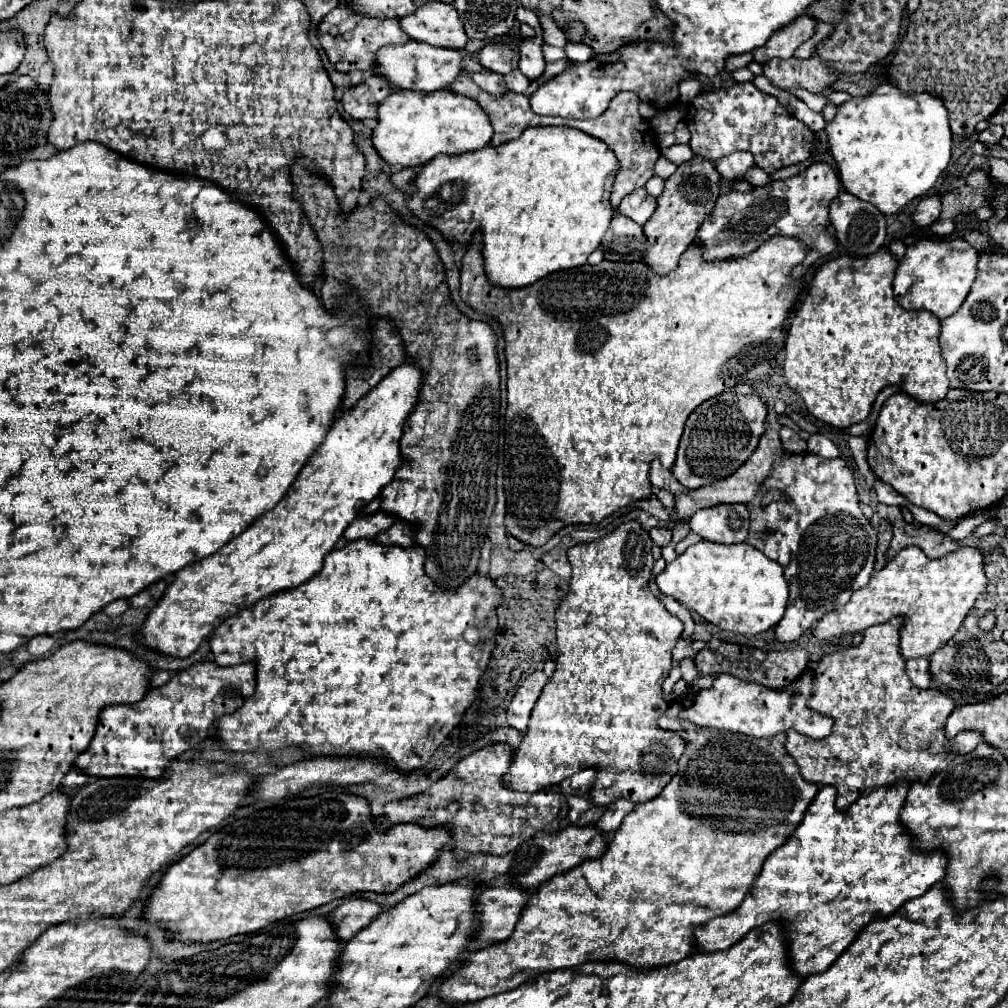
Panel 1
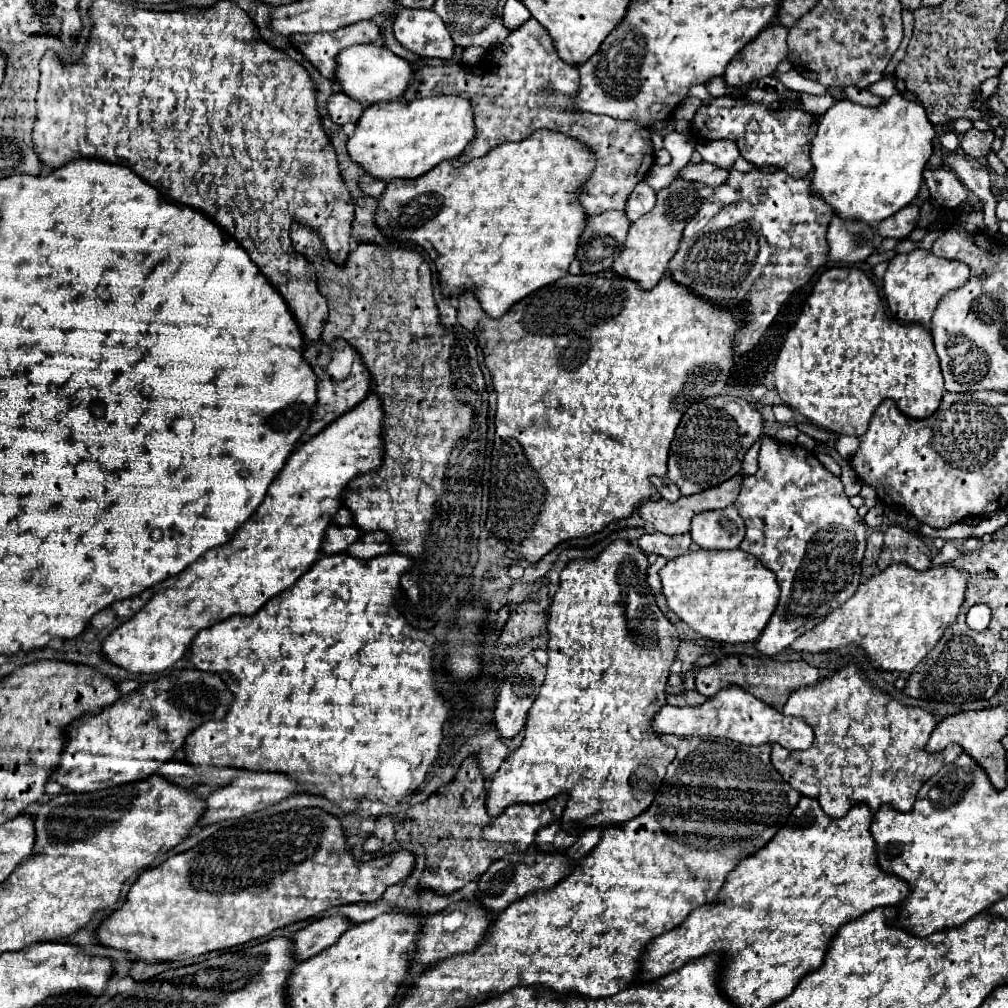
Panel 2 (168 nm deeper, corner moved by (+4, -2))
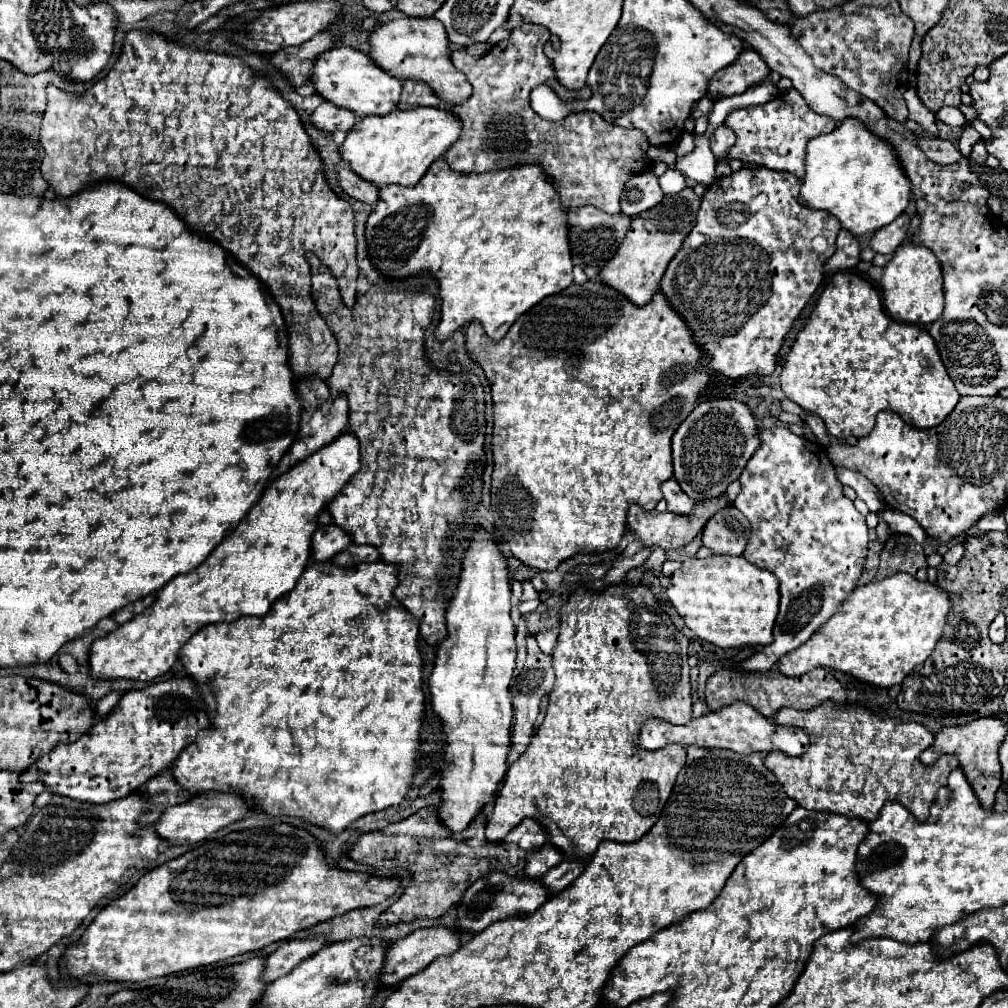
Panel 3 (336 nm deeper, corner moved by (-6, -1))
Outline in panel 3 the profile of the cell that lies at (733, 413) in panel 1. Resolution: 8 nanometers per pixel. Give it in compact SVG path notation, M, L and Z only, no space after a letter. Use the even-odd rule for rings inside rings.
M715 399L715 401L705 401L701 405L697 405L673 435L673 469L675 469L673 477L675 477L675 481L693 501L721 497L725 493L727 485L739 479L749 457L757 451L757 445L761 443L757 433L759 433L757 421L755 421L751 409L741 401Z

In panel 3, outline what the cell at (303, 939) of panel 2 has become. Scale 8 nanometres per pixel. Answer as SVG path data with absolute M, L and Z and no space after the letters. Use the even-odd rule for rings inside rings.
M321 937L319 939L305 939L305 941L283 943L275 953L271 953L265 959L265 971L261 975L261 981L263 983L271 983L271 981L287 975L293 967L297 967L307 957L311 957L323 945L325 945L325 941Z

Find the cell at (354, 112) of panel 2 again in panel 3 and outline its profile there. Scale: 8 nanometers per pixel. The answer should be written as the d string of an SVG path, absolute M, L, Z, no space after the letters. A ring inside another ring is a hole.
M321 103L311 115L311 125L327 133L349 131L355 123L357 117L353 117L353 113L345 113L345 109L333 109L329 103Z

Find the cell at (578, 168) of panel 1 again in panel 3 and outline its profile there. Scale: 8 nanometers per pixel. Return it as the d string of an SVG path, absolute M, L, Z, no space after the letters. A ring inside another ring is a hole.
M445 159L433 161L413 189L401 189L399 185L379 189L379 201L365 225L365 239L367 255L381 277L401 281L419 273L431 273L437 279L441 321L435 329L435 339L441 343L471 321L481 323L493 341L501 341L519 315L573 283L569 239L565 237L565 209L539 165L461 175L449 169Z

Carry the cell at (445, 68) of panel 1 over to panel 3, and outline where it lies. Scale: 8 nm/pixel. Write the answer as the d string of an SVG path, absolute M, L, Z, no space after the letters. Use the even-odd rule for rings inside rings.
M333 47L321 53L311 69L309 81L313 83L315 93L321 95L325 101L333 103L335 107L349 109L359 117L389 115L397 107L401 95L401 81L389 77L389 73L373 65L373 61L369 61L365 53L351 47Z

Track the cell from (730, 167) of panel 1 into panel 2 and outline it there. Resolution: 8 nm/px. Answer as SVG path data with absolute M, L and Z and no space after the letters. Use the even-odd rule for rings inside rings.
M729 140L705 142L705 144L697 146L697 152L703 156L703 160L707 160L715 166L721 166L721 168L731 168L735 164L735 160L741 156L735 142L729 142Z

